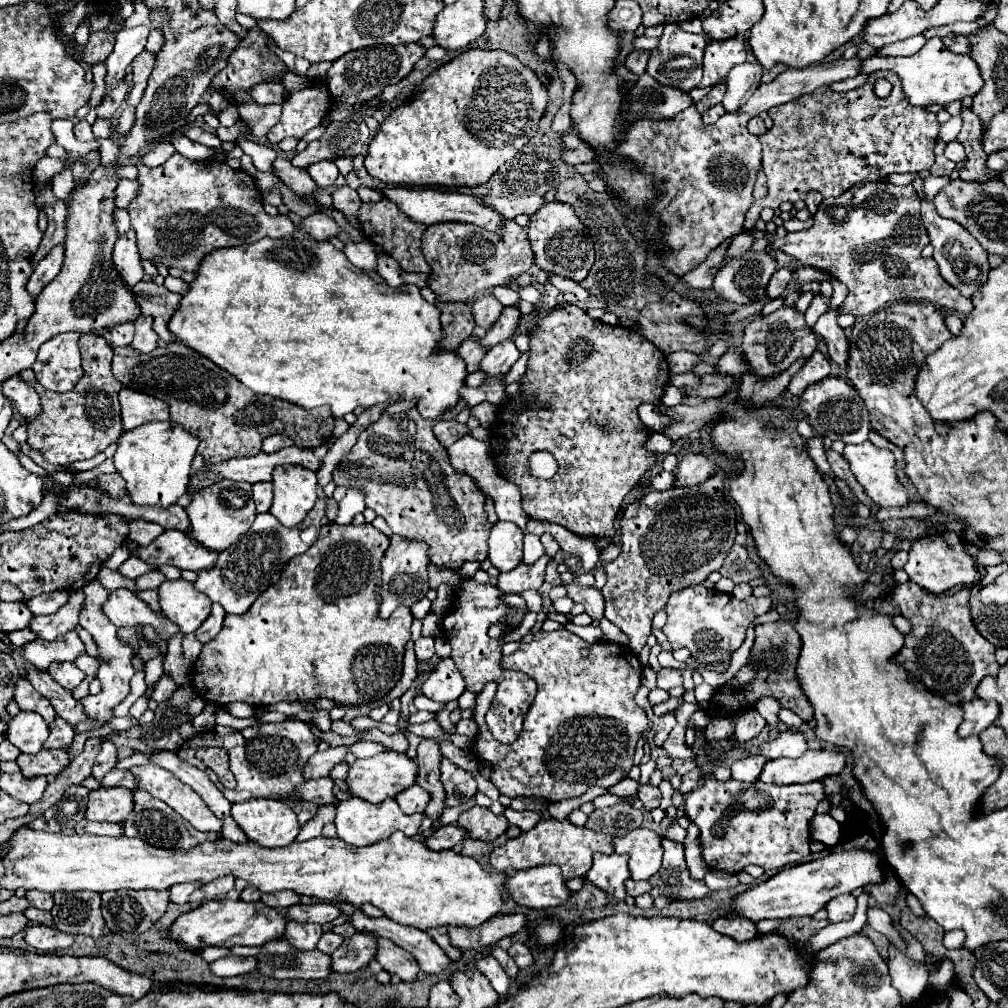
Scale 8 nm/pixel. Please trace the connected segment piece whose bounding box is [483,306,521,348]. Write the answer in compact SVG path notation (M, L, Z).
M507 306L507 308L503 310L499 322L497 322L491 330L487 330L487 334L485 334L485 338L483 338L483 344L487 344L487 348L491 348L491 346L495 346L495 344L499 344L499 342L503 342L503 340L507 340L507 338L511 338L511 336L515 334L515 330L517 330L519 320L521 320L519 308Z

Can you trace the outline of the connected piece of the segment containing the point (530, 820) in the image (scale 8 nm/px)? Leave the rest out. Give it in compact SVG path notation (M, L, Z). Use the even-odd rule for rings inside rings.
M505 808L505 818L509 820L509 824L513 826L519 826L523 832L525 830L531 830L539 820L541 820L541 812L535 812L535 810L523 810L523 812L515 812L511 808Z

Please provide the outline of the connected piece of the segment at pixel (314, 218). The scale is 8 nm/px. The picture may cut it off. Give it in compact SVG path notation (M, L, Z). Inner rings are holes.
M315 212L315 214L307 216L303 220L303 226L315 240L327 240L327 238L339 234L339 226L329 216L325 216L321 212Z

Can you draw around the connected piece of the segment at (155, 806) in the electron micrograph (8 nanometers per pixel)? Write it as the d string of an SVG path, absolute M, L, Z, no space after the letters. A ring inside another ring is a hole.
M135 790L133 792L133 798L135 798L135 808L131 812L131 816L127 820L123 820L123 832L125 836L131 836L131 838L141 838L145 840L147 844L151 846L157 846L157 848L165 848L165 850L191 850L207 840L215 842L221 838L219 832L199 832L195 830L187 820L183 820L177 812L173 812L165 802L153 798L151 794L143 792L143 790Z

